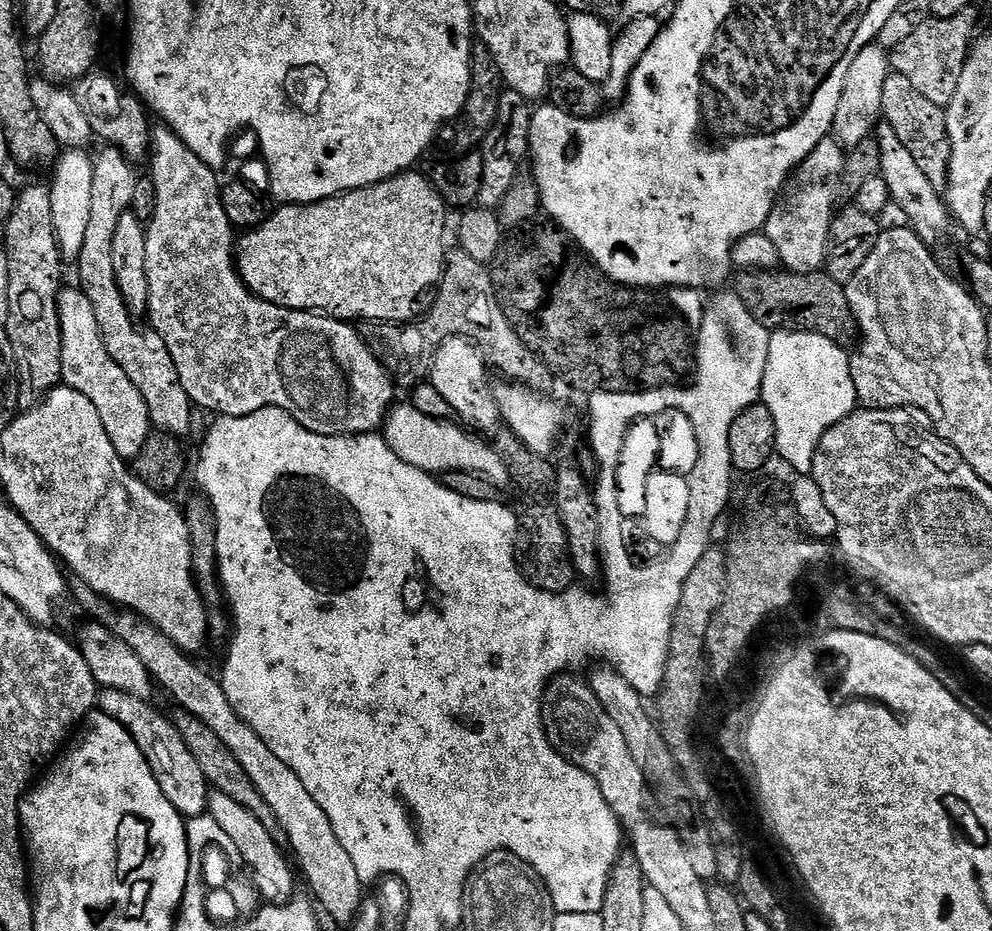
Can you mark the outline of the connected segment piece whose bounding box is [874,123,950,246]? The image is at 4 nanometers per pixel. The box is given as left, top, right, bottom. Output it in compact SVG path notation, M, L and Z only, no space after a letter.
M881 123L874 133L874 139L880 143L882 150L882 170L880 175L883 176L886 186L889 187L891 203L900 207L900 212L905 216L907 227L915 232L916 237L923 244L937 246L948 236L948 224L950 225L950 213L941 189L935 188L922 174L922 169L918 162L914 162L914 157L910 155L910 150L902 146L898 139L898 134L888 124Z

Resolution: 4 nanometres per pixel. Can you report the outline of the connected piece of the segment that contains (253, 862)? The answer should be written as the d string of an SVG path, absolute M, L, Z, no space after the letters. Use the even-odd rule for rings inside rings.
M209 791L207 815L212 816L214 822L218 822L219 828L229 836L230 842L234 842L234 846L238 849L239 863L242 862L241 865L248 870L256 868L261 894L269 905L286 904L293 899L292 886L296 882L292 877L293 865L285 849L274 842L270 832L262 826L262 822L258 822L258 818L254 818L254 814L250 814L250 810L238 806L238 802L226 798L226 794Z

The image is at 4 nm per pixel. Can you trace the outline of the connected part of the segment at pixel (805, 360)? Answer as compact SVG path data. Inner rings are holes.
M788 331L772 333L767 351L766 372L763 375L761 403L767 406L774 418L777 455L781 455L783 460L795 469L797 475L809 475L814 454L826 430L832 429L842 418L857 409L859 400L854 389L851 355L845 347L821 335Z

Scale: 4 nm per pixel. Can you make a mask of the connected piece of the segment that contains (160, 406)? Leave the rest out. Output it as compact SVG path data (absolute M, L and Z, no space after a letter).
M111 146L101 147L100 153L94 156L94 182L90 189L90 222L86 222L86 242L82 242L80 259L79 287L83 288L90 307L94 310L94 319L98 322L98 330L102 334L102 342L114 358L114 362L122 368L126 378L138 386L138 394L146 402L148 417L152 419L152 428L168 432L171 436L184 438L192 428L192 399L182 390L182 382L166 350L166 342L150 326L136 324L137 317L129 311L118 284L114 278L114 230L118 218L132 207L134 186L138 179L133 161Z

